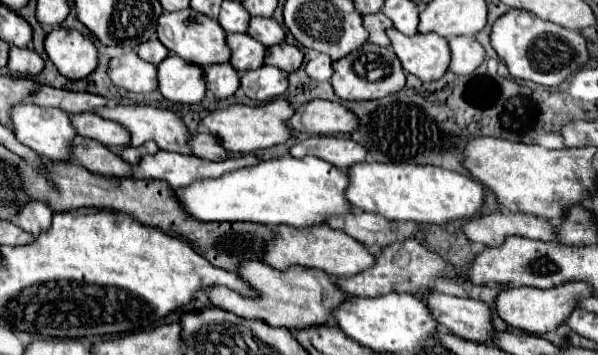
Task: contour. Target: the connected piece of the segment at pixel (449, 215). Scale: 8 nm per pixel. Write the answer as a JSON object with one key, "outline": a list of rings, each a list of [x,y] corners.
{"outline":[[[355,163],[349,169],[349,189],[347,199],[361,211],[377,213],[389,221],[415,221],[415,223],[429,223],[429,225],[445,225],[457,219],[473,219],[485,205],[485,187],[467,175],[447,171],[441,167],[431,165],[411,165],[411,163]]]}

